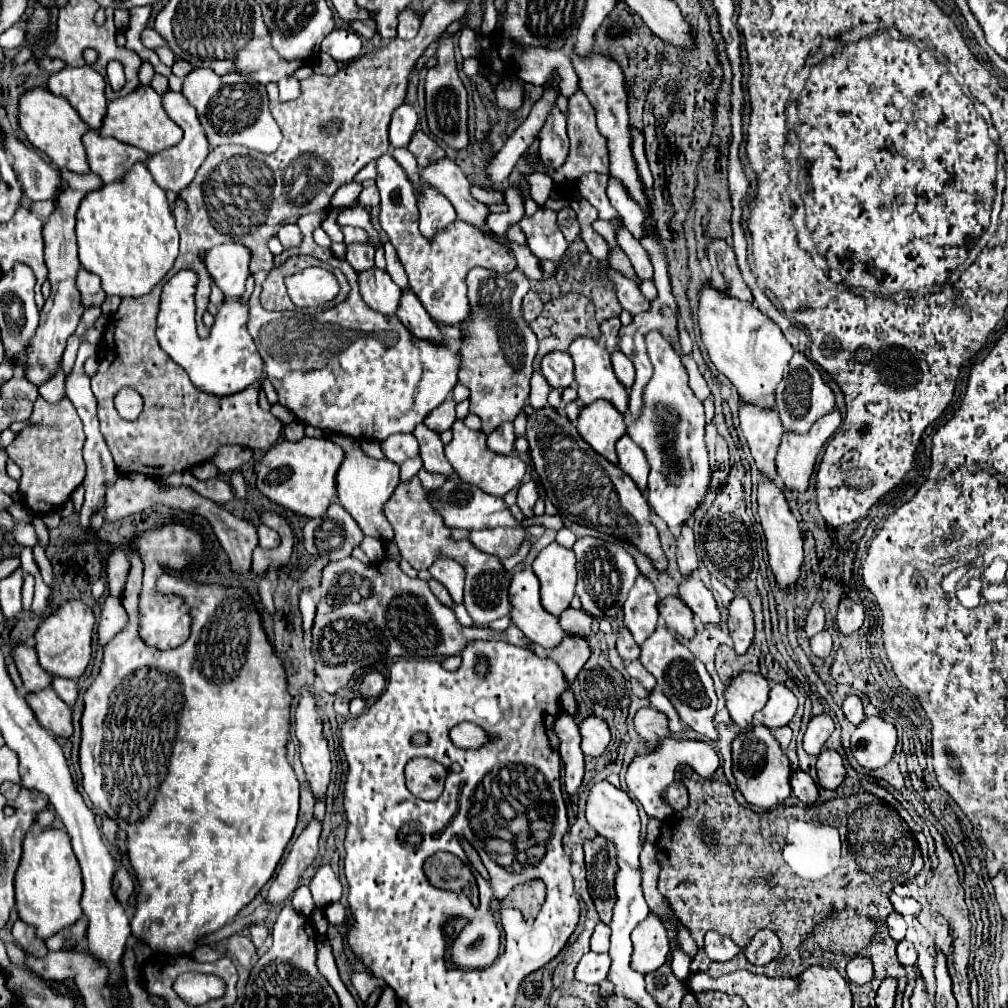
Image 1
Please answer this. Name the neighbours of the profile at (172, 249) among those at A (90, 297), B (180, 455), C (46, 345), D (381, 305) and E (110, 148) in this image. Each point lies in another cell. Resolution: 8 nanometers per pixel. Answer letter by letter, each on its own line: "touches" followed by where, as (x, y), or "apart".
A: touches (97, 275)
B: touches (143, 294)
C: touches (75, 222)
D: apart
E: touches (125, 172)

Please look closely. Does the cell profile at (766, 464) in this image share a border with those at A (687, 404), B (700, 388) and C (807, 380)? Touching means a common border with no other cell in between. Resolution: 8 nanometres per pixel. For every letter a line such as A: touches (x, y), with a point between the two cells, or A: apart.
A: apart
B: apart
C: touches (780, 419)

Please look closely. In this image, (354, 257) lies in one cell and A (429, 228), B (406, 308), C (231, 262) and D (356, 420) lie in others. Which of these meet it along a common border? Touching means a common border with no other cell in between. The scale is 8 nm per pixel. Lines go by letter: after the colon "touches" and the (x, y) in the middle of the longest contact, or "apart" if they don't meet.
A: apart
B: apart
C: apart
D: touches (350, 265)

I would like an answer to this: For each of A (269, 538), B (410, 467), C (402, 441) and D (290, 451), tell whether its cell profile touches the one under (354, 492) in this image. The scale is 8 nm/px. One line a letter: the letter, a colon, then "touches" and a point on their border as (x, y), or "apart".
A: apart
B: touches (399, 473)
C: touches (392, 461)
D: touches (340, 463)

